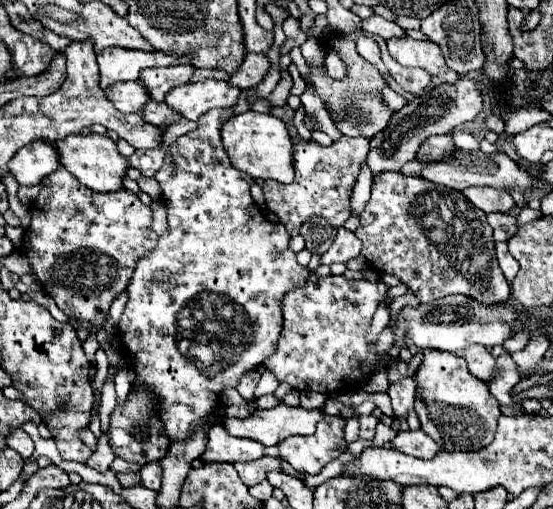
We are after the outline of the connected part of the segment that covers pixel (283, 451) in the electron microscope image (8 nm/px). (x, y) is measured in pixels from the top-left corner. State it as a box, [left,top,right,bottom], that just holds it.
[277,416,345,474]

